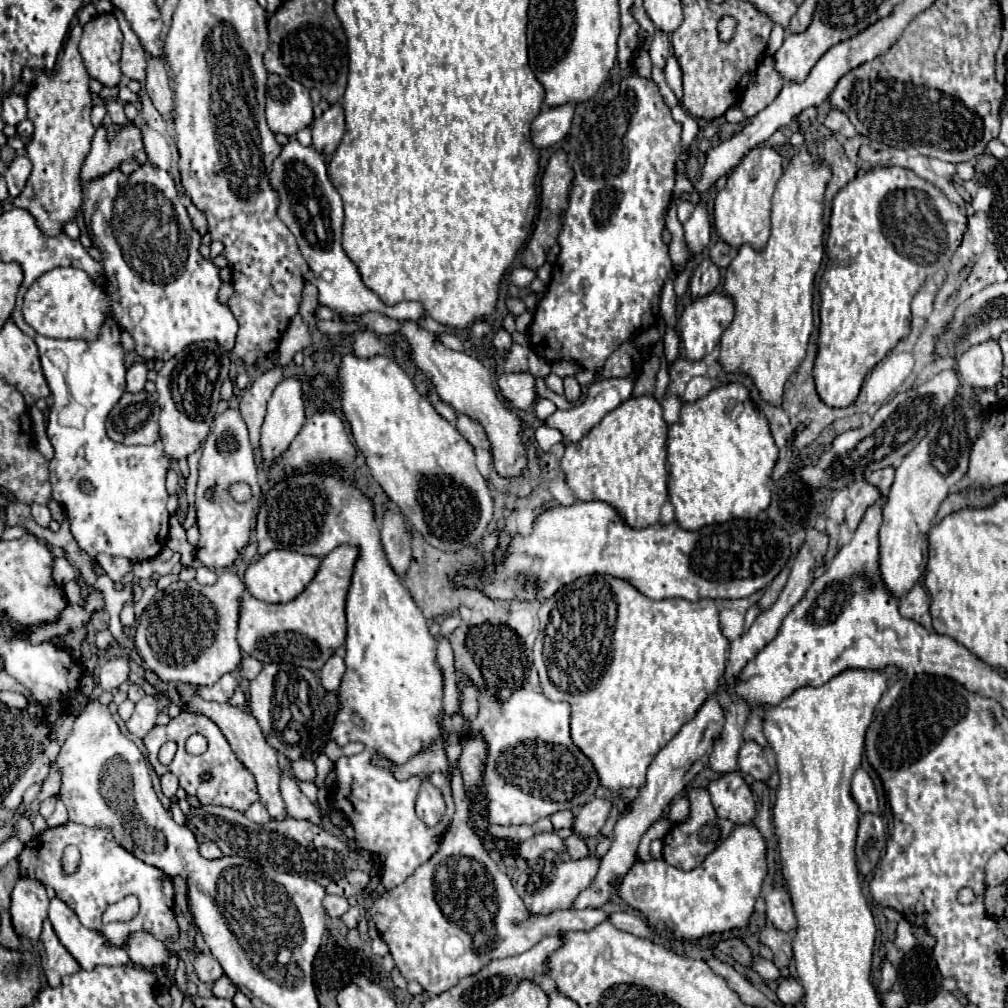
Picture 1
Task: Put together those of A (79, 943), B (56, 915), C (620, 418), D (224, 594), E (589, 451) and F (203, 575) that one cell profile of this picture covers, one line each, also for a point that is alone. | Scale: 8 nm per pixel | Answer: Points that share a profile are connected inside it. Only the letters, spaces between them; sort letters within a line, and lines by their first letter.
A B
C E
D
F

